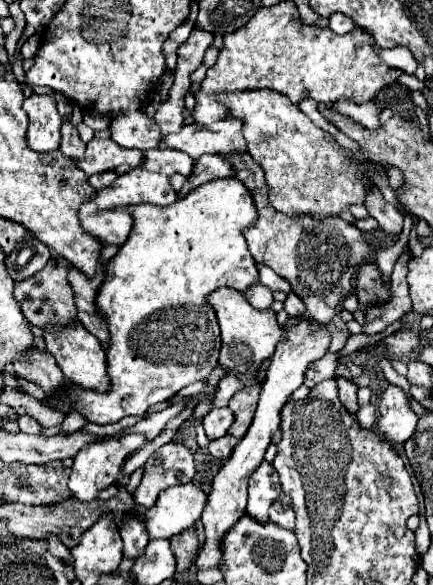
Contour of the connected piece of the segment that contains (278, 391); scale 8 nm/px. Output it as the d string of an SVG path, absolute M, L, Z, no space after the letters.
M290 319L284 327L288 331L288 341L280 343L276 347L276 355L272 357L270 367L266 369L266 381L262 383L258 409L254 415L254 421L248 429L248 433L240 439L240 443L234 447L228 461L222 465L218 475L212 481L212 489L208 495L206 509L202 513L202 525L204 525L204 543L196 557L198 569L218 569L222 561L222 541L224 535L238 523L240 515L246 513L246 487L250 475L260 467L264 461L266 447L272 443L272 435L280 429L280 413L286 401L290 399L292 391L298 389L304 383L304 373L310 363L320 359L328 345L330 345L330 333L326 327L320 327L318 323L312 323L312 319Z

